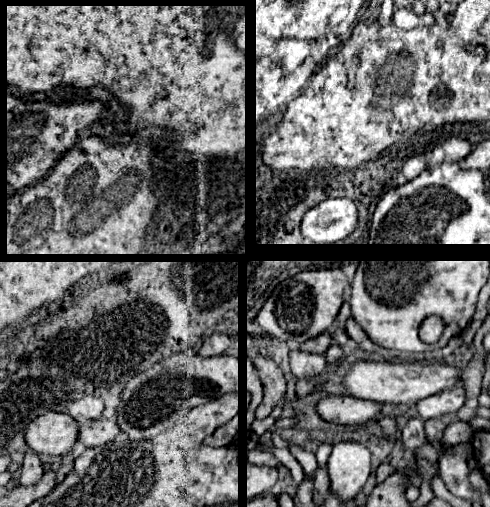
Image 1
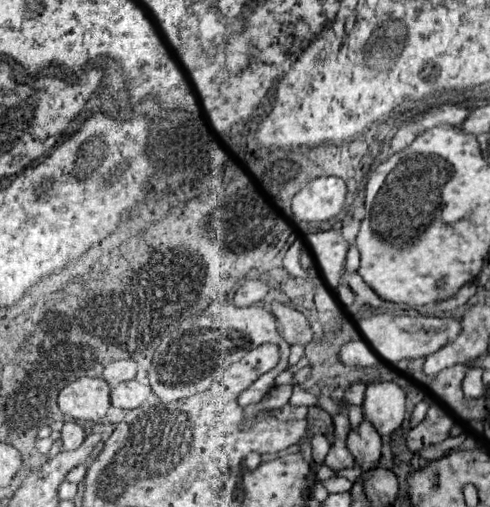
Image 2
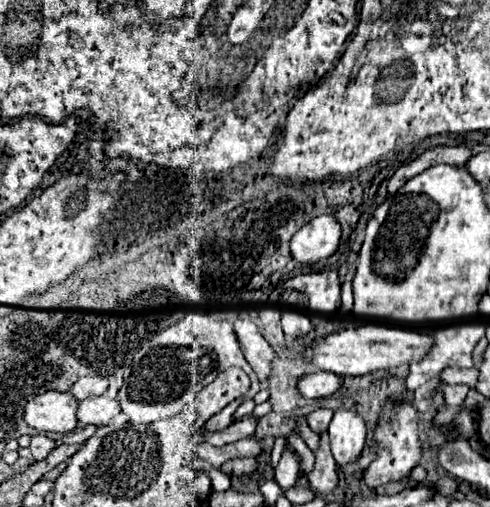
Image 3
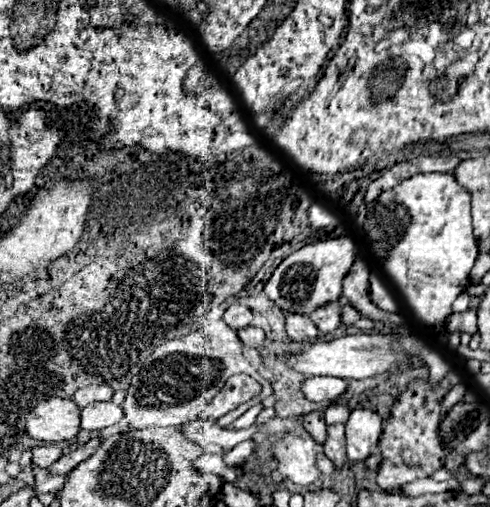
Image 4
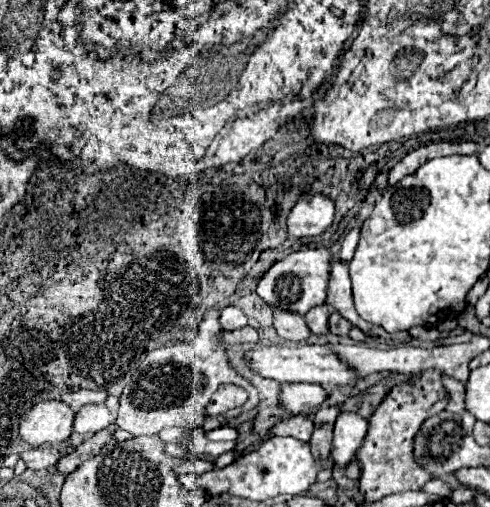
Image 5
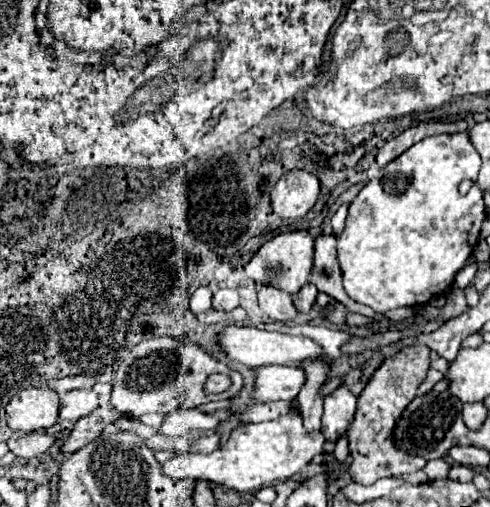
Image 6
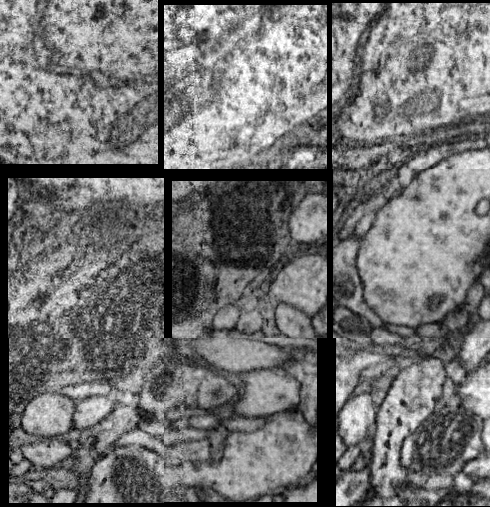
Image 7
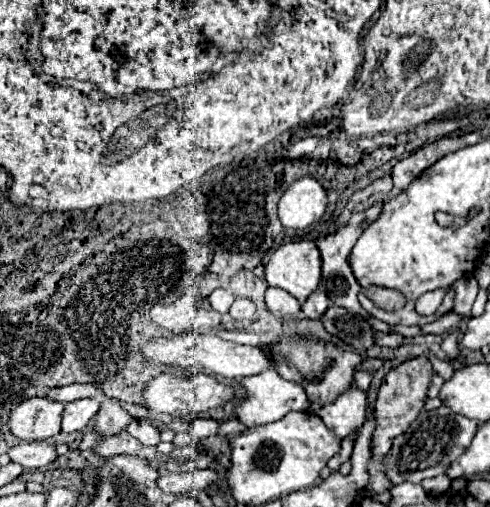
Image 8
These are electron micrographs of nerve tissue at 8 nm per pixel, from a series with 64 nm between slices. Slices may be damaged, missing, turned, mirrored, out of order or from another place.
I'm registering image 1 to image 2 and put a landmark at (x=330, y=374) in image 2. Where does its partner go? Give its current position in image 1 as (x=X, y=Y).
(x=298, y=426)

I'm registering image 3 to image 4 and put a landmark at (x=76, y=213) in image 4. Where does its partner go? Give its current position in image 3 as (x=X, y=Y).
(x=68, y=233)

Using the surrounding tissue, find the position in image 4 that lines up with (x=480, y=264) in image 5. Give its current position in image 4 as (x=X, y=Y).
(x=458, y=281)

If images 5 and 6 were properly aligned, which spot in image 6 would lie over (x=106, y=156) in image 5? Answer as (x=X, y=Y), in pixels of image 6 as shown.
(x=92, y=143)

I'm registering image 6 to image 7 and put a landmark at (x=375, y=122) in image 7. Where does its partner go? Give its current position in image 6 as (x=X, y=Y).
(x=355, y=103)

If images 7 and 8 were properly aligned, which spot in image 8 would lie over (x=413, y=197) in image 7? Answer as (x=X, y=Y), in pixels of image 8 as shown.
(x=407, y=198)

